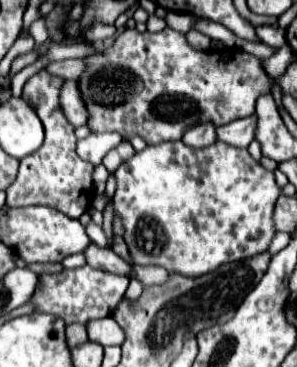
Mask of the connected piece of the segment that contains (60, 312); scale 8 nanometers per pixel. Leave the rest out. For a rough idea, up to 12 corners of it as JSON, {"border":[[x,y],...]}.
{"border":[[86,264],[40,276],[36,312],[86,324],[110,316],[128,278]]}

